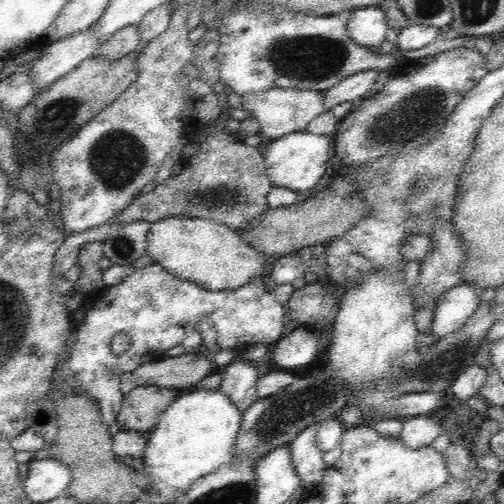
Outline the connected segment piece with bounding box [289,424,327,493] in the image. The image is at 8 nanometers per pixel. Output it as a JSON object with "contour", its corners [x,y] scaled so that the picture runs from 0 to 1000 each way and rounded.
{"contour":[[[631,841],[595,857],[573,879],[579,921],[609,978],[621,976],[649,931],[639,911],[641,897],[627,883],[627,845]]]}

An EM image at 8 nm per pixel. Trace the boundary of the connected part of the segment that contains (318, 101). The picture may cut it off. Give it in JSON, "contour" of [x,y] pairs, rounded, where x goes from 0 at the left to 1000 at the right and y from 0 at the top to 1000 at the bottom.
{"contour":[[[583,173],[530,177],[520,183],[496,183],[480,200],[482,216],[494,224],[494,232],[508,234],[516,246],[514,254],[520,254],[520,266],[536,278],[556,274],[573,262],[607,258],[609,246],[625,230],[639,228],[651,218],[641,204],[641,187],[631,181],[595,181]]]}

